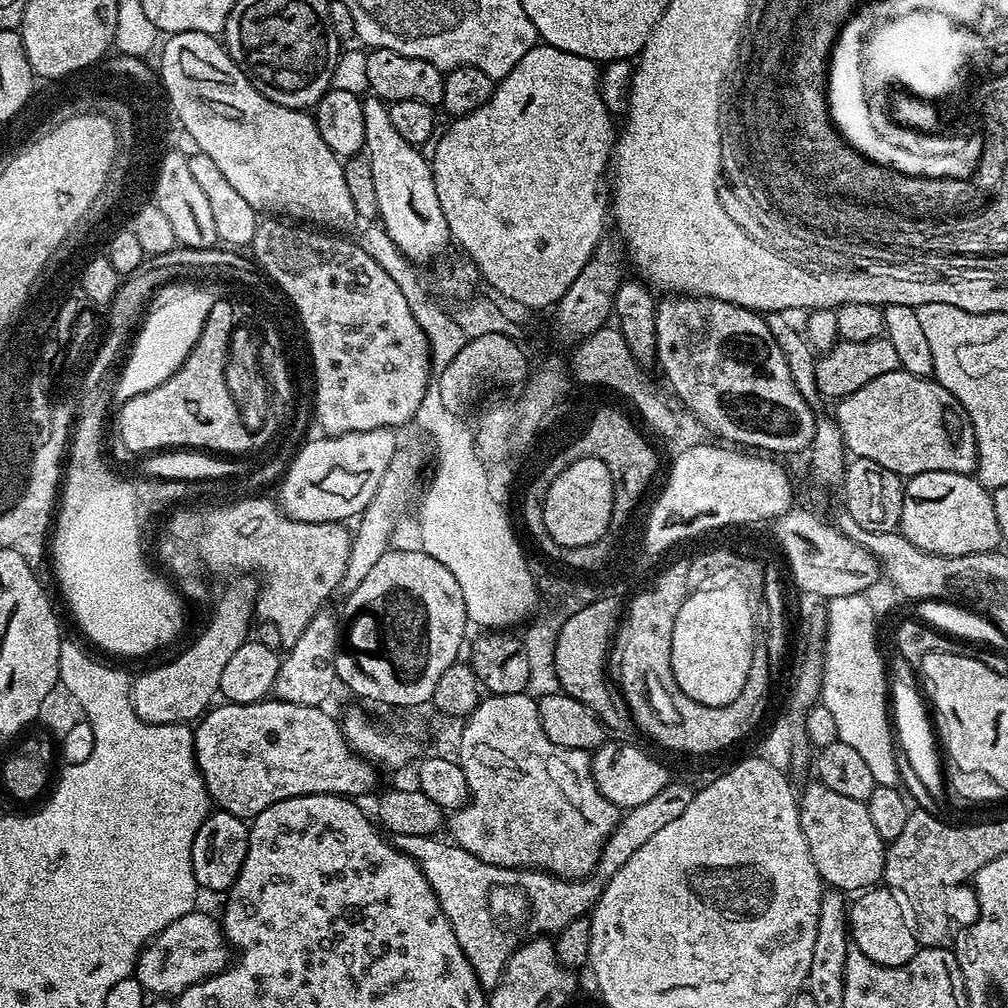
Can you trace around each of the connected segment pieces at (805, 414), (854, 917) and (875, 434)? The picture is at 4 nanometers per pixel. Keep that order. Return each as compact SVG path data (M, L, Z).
M664 298L656 305L656 359L660 364L666 379L672 383L672 392L692 411L692 416L708 432L721 436L721 441L732 446L743 446L748 450L759 450L764 454L776 454L772 452L802 452L807 453L815 434L817 413L803 400L802 394L795 388L792 381L790 368L787 366L786 354L779 348L771 332L767 328L765 317L751 308L739 308L737 304L730 304L725 300L710 300L707 298Z
M873 886L861 891L851 901L848 910L851 943L858 950L862 950L862 954L866 954L866 958L870 958L884 968L902 966L906 962L910 962L912 955L918 951L916 933L909 917L908 920L904 917L903 907L905 908L905 905L895 891L884 886Z
M897 370L890 374L882 374L882 378L874 378L862 386L862 390L856 390L854 394L843 397L834 413L837 427L840 428L841 436L844 439L844 446L853 457L861 456L870 458L870 462L878 462L878 466L886 466L886 470L894 470L902 478L926 474L927 472L957 472L963 476L975 473L976 471L976 436L972 432L972 425L968 423L963 411L958 407L956 400L944 387L937 384L935 379L915 376L903 370Z

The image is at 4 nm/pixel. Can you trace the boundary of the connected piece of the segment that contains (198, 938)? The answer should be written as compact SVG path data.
M200 911L187 912L178 918L178 922L170 922L170 926L163 928L144 945L136 960L134 978L144 987L145 993L156 998L175 998L185 988L201 984L229 967L230 945L221 921Z

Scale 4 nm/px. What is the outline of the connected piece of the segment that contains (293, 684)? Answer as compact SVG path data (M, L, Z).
M322 607L310 618L306 630L302 630L302 638L287 649L286 655L280 661L278 678L274 682L272 692L275 699L294 702L302 706L315 708L327 705L332 691L338 688L336 679L336 649L340 646L340 617L328 613L327 607Z

